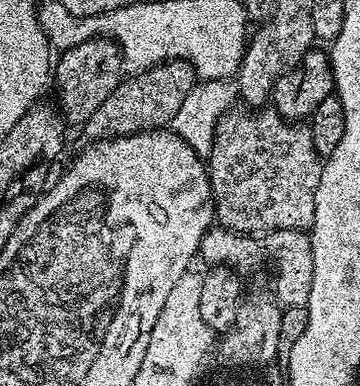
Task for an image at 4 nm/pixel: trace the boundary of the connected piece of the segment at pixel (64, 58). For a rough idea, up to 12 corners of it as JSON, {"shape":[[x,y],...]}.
{"shape":[[117,42],[62,51],[56,105],[78,127],[124,80]]}

